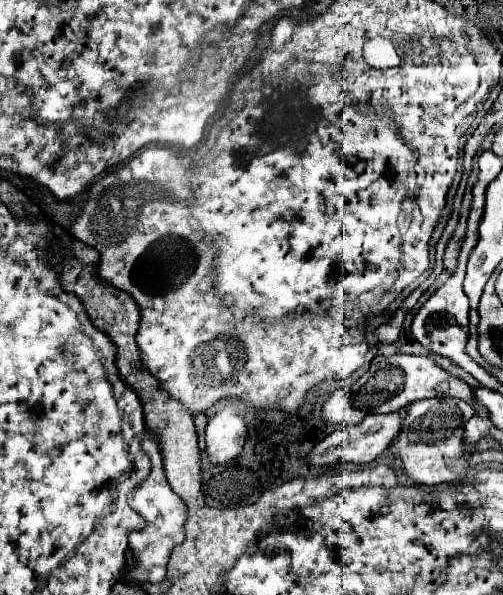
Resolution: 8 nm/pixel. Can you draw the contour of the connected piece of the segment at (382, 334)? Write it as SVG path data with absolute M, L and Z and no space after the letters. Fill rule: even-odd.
M394 314L388 322L380 324L380 326L374 330L376 340L378 340L378 342L382 342L382 344L394 344L394 342L400 338L402 318L404 318L404 314Z

